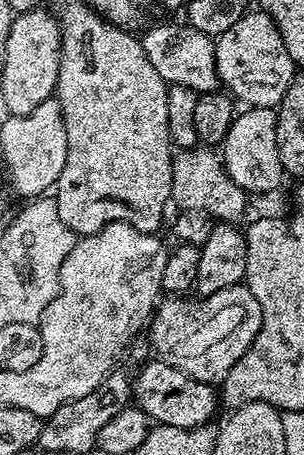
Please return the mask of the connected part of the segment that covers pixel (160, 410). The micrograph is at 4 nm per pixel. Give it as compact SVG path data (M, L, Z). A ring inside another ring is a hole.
M149 358L150 361L132 379L132 399L135 406L146 413L153 424L161 427L177 427L190 429L203 427L218 408L218 391L211 383L194 381L194 377L186 377L182 369L174 369L174 365L166 365L161 359Z

